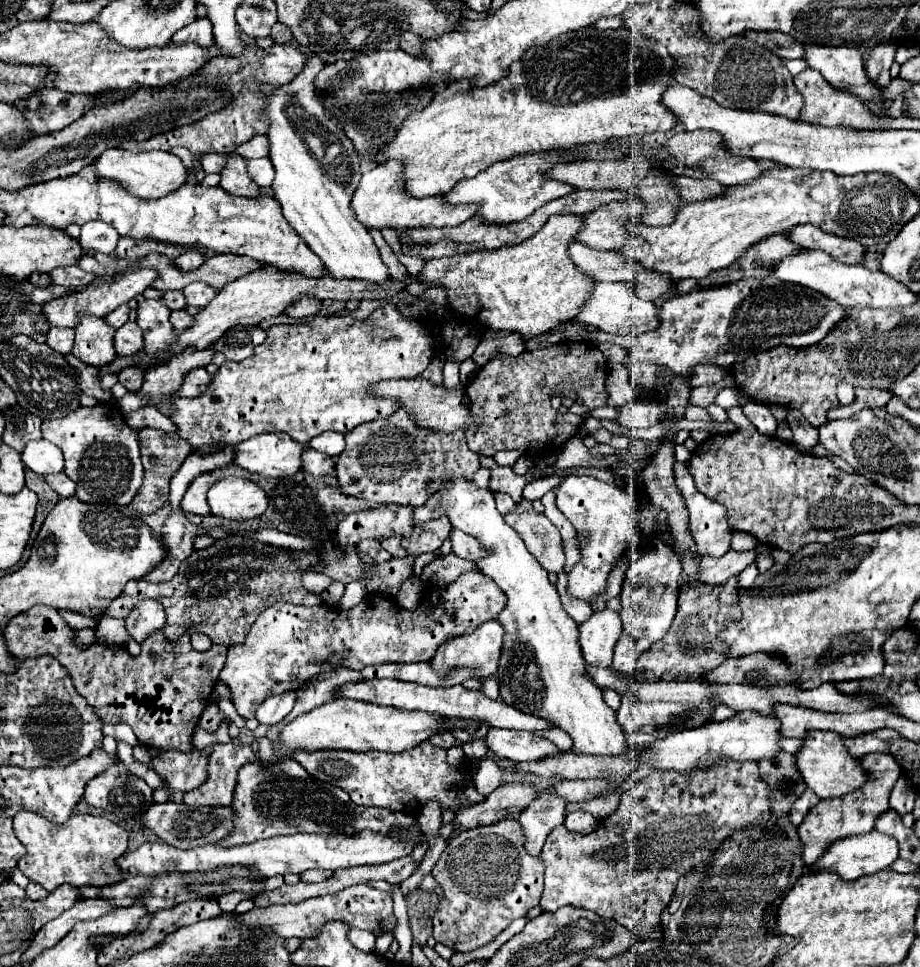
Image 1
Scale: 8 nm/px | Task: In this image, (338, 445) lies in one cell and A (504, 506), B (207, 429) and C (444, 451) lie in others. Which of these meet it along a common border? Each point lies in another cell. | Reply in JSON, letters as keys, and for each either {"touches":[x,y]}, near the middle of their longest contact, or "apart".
{"A":"apart","B":{"touches":[324,432]},"C":{"touches":[344,447]}}

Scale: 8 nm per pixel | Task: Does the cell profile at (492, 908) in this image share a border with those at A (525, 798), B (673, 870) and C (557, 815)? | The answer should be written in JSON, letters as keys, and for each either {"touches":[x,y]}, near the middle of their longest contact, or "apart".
{"A":{"touches":[488,824]},"B":{"touches":[543,879]},"C":{"touches":[524,840]}}

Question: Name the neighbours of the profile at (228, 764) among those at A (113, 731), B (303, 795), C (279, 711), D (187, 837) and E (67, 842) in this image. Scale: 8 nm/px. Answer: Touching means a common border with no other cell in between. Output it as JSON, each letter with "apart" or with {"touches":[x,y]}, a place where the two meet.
{"A":"apart","B":{"touches":[237,778]},"C":"apart","D":{"touches":[206,805]},"E":"apart"}

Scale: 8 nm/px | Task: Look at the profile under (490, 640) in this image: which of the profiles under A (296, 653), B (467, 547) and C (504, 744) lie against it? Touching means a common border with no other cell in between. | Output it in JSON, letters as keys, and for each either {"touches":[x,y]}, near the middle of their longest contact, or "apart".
{"A":{"touches":[461,636]},"B":"apart","C":"apart"}

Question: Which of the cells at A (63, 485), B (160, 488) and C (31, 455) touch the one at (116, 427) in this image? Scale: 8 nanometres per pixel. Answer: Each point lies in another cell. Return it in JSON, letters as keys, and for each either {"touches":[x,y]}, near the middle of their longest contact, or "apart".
{"A":{"touches":[72,480]},"B":{"touches":[142,466]},"C":{"touches":[58,448]}}

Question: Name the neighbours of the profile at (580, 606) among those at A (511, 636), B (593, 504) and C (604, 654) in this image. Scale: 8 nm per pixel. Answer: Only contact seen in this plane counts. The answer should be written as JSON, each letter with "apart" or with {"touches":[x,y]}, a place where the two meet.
{"A":{"touches":[564,608]},"B":{"touches":[571,594]},"C":{"touches":[586,619]}}

